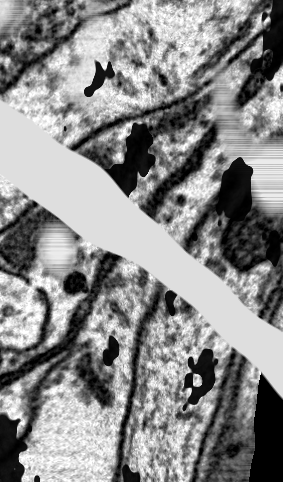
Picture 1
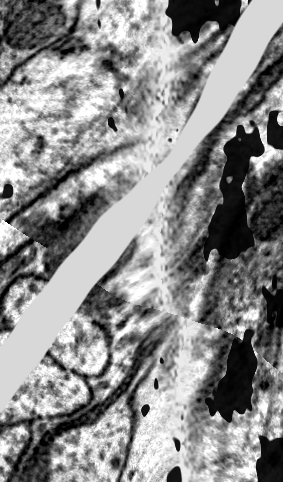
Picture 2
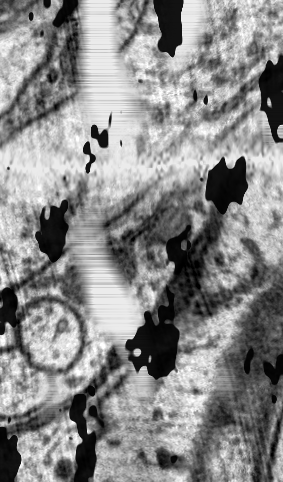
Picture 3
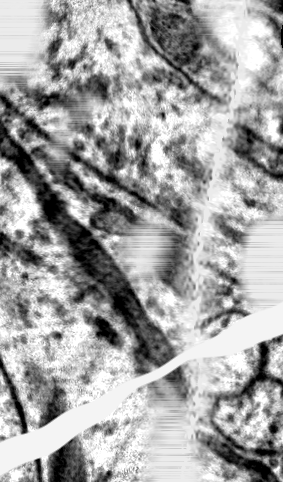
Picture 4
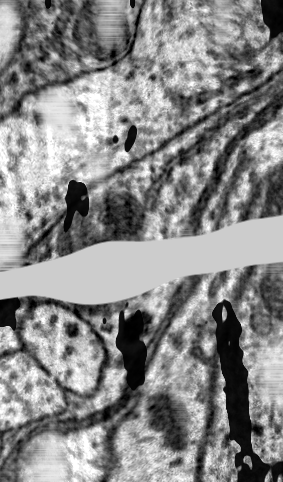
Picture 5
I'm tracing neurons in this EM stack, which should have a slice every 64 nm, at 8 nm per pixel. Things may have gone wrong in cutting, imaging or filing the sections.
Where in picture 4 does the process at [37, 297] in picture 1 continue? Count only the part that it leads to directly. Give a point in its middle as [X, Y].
[226, 363]

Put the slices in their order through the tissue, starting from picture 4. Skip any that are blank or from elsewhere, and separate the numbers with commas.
4, 3, 2, 5, 1

